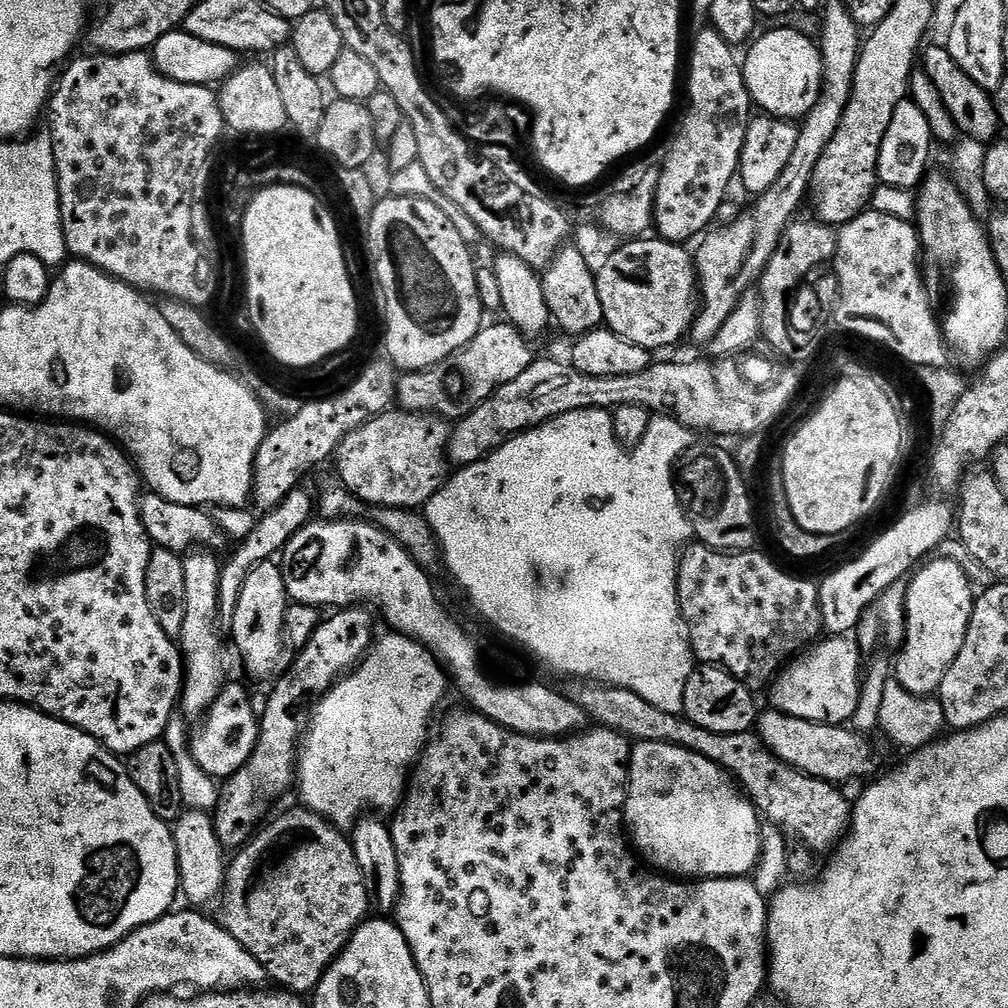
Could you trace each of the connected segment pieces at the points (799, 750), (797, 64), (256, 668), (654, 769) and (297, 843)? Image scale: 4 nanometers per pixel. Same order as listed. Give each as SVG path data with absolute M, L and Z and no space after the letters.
M775 710L767 711L759 713L754 731L761 743L783 764L837 786L849 781L859 781L862 776L873 775L872 748L862 737L855 736L850 727L816 724Z
M776 28L773 32L757 35L751 41L747 49L748 57L743 57L744 81L748 87L748 93L752 95L753 105L761 113L769 116L779 116L789 122L799 121L809 110L820 101L820 87L824 81L822 70L822 58L815 39L803 36L796 28Z
M275 559L255 564L250 574L246 574L246 582L242 582L242 594L230 617L230 624L232 640L240 651L240 660L244 663L245 670L256 680L264 680L267 676L275 677L281 667L280 655L286 649L284 623L289 603L286 582L282 582L280 565Z
M639 742L631 749L627 765L628 786L623 810L626 832L635 851L657 873L672 878L710 880L727 876L747 877L755 873L760 860L761 817L755 804L737 791L733 781L712 761L678 746L662 742Z
M296 806L293 812L284 812L277 820L271 820L233 855L236 856L233 860L231 857L224 873L224 890L218 900L218 920L259 962L269 981L277 980L280 983L277 985L289 992L312 994L357 926L369 919L366 882L362 882L362 870L358 870L351 839L318 813Z

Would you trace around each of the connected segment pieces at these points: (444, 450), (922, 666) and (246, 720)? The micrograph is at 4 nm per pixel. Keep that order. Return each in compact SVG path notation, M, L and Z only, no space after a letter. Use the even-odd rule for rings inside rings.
M389 410L374 416L362 426L344 435L336 447L334 465L340 471L339 483L347 488L357 500L378 508L423 509L438 494L450 475L448 438L450 428L441 417L431 414L415 414L403 410Z
M929 559L911 577L905 598L904 649L894 660L894 678L913 698L928 698L931 692L932 695L939 693L946 670L950 670L954 658L958 658L958 650L962 650L976 605L972 584L963 566L956 560L936 559Z
M232 682L225 683L224 687L220 689L216 701L208 707L202 723L204 725L197 730L196 737L193 738L192 744L190 743L192 757L198 762L198 766L202 766L202 770L206 770L206 774L210 774L214 778L232 776L252 756L252 751L258 742L258 734L260 733L257 709L252 709L252 702L243 686L232 684Z

